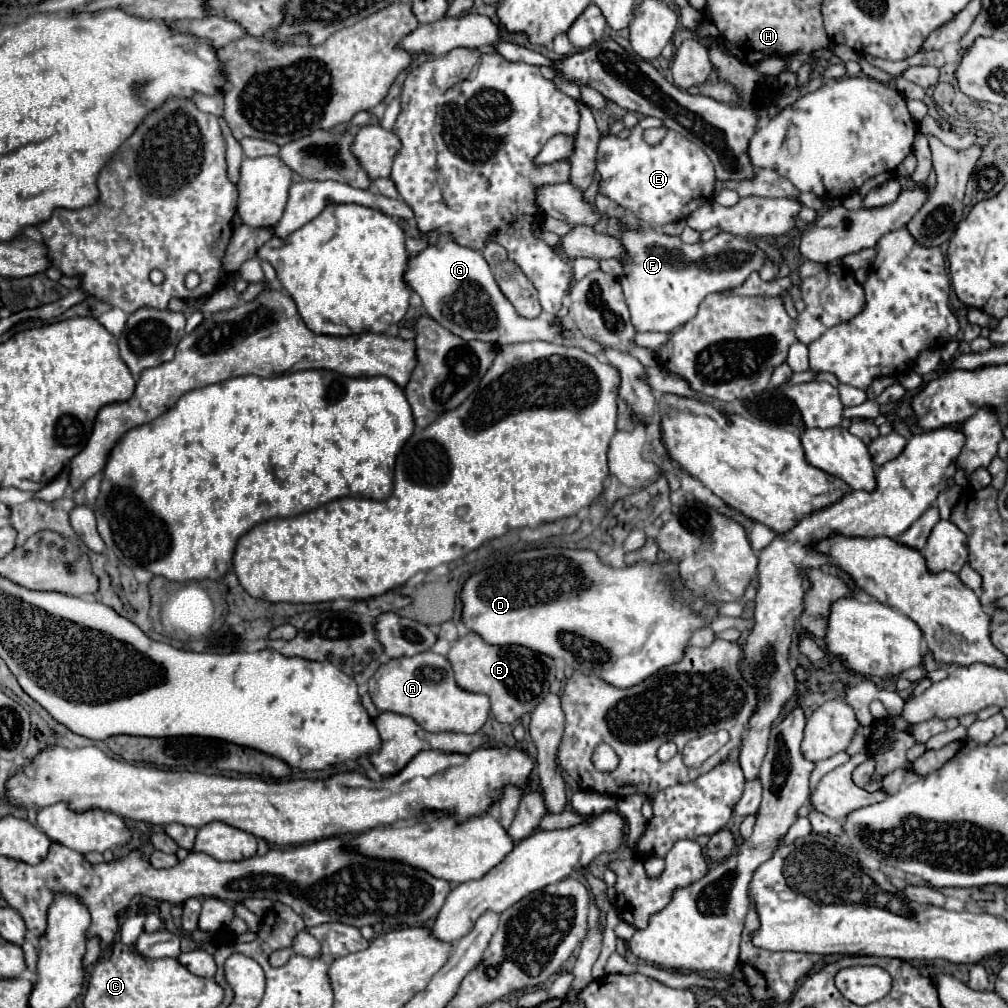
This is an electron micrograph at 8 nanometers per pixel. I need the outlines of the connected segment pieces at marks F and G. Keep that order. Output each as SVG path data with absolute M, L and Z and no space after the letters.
M608 221L608 233L610 237L618 237L618 241L622 241L622 247L626 249L626 261L622 261L620 285L622 285L622 291L630 309L632 325L636 331L670 333L676 327L682 327L690 317L694 317L700 301L706 295L742 285L748 279L748 275L760 269L762 263L768 259L756 245L740 237L734 237L732 233L718 233L710 241L700 241L694 245L684 243L678 235L666 235L652 227L638 229L638 233L618 233L618 225L614 225L614 221Z
M452 239L436 241L436 245L428 245L418 255L410 257L404 281L422 297L426 315L466 341L480 339L498 347L534 339L554 343L560 341L558 327L554 327L548 319L526 319L516 313L516 309L498 289L494 275L480 251L462 247Z

